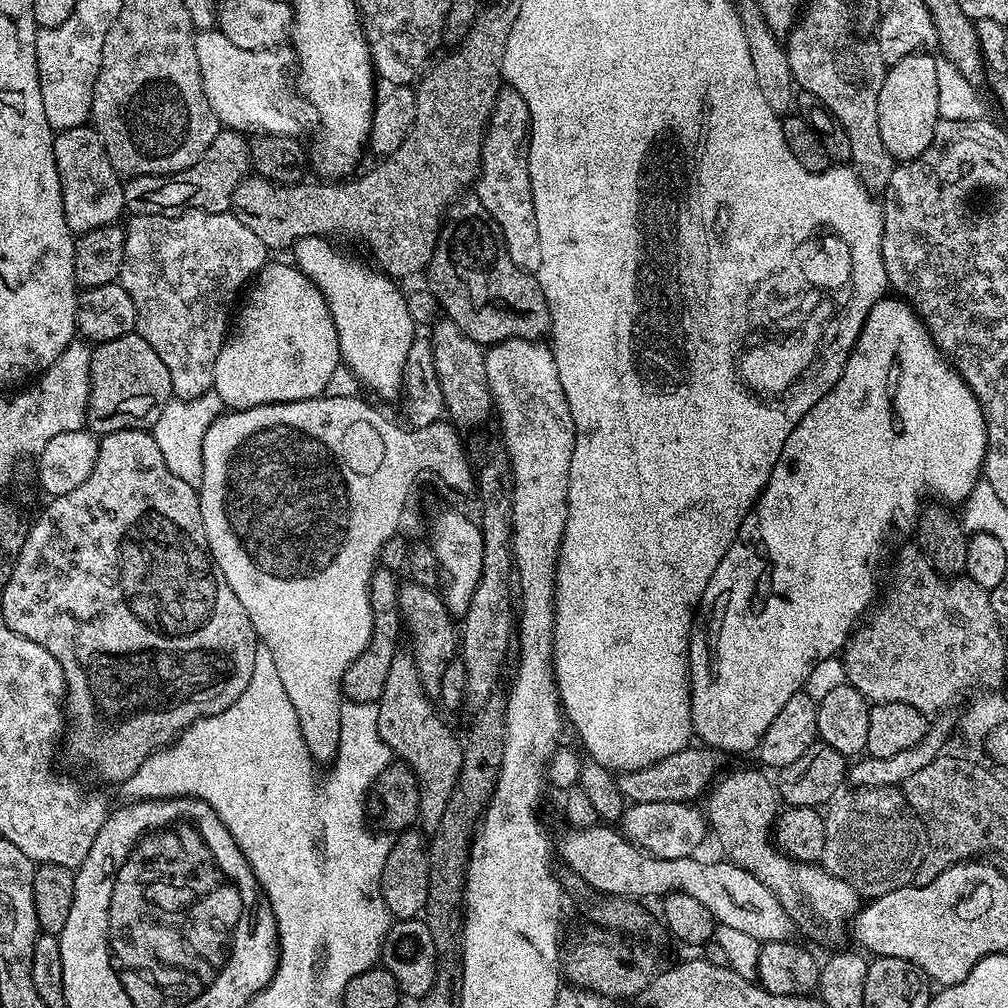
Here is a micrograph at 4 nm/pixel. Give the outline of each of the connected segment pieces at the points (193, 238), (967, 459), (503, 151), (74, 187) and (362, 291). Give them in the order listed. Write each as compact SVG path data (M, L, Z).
M231 211L132 216L129 221L118 283L134 298L136 331L166 362L173 393L192 400L212 391L214 362L230 332L232 303L264 267L270 250Z
M903 298L880 300L864 320L862 330L858 334L852 353L848 355L848 361L838 382L797 422L790 438L786 438L782 446L782 454L778 454L774 462L770 482L766 482L763 492L756 499L755 507L742 522L738 534L732 540L730 550L726 550L722 562L718 562L718 570L714 570L714 578L710 578L702 594L700 607L696 610L696 619L692 621L692 632L688 635L692 731L698 740L700 736L701 745L724 754L748 751L751 753L758 748L760 739L764 737L766 730L770 730L770 722L778 718L778 710L782 710L782 706L786 706L786 702L790 702L794 694L801 692L811 670L818 662L837 655L843 649L857 627L858 621L873 607L872 599L875 596L877 599L878 596L876 567L880 564L880 555L884 552L884 539L887 538L888 531L895 524L904 524L912 519L915 521L921 511L920 503L931 492L936 492L937 498L940 499L937 501L945 505L963 505L981 479L987 449L988 431L978 398L974 398L970 386L957 374L956 369L942 358L924 321Z
M501 91L484 132L480 175L474 185L474 195L480 199L482 206L486 206L486 210L490 210L494 222L498 222L514 266L535 274L542 262L542 250L538 246L538 222L534 218L534 198L530 190L529 135L530 117L526 102L517 92Z
M81 126L78 128L71 128L65 132L56 132L52 141L54 146L54 162L58 166L58 174L60 175L60 185L62 186L62 206L66 214L66 222L68 223L68 230L73 234L83 234L90 230L98 230L107 224L117 223L121 218L120 215L125 215L126 209L124 207L124 185L120 173L114 170L114 166L110 166L110 158L106 154L106 146L102 146L102 138L97 134L95 127Z
M307 236L294 245L294 263L318 286L326 298L338 334L343 367L360 379L361 385L384 400L401 395L404 367L418 328L408 313L408 304L393 277L377 270L371 263L359 264L336 253L331 239Z

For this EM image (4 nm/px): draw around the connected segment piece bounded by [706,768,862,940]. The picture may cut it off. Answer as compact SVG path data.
M756 768L726 772L713 783L706 796L706 820L711 835L713 832L717 842L724 847L723 855L769 888L799 931L801 928L816 940L830 939L832 924L847 925L860 911L861 894L846 881L832 876L819 863L801 864L777 849L772 839L778 815L778 788L773 781L771 784Z

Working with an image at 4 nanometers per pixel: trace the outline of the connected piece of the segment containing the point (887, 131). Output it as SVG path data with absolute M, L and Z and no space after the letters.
M919 52L918 54L910 54L910 58L902 58L897 64L891 65L884 73L884 81L882 82L882 90L878 94L878 131L882 133L882 143L885 144L886 150L892 155L893 161L903 162L905 160L913 160L918 158L930 146L930 142L934 142L934 130L936 123L941 120L940 111L938 110L938 70L936 69L937 57L935 55Z

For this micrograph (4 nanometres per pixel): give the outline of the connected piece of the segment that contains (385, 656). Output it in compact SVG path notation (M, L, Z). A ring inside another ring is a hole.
M377 567L372 573L372 615L374 617L374 631L372 640L361 656L346 670L342 692L349 700L358 703L375 704L380 699L382 690L386 686L386 678L390 674L390 662L394 662L394 654L398 651L396 644L402 633L402 619L399 606L399 590L397 573L384 567Z

